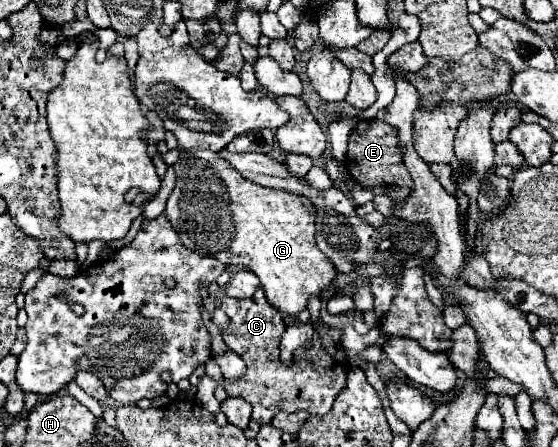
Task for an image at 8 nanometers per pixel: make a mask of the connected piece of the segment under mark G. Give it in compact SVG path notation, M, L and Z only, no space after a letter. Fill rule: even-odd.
M202 148L182 150L178 162L174 164L174 170L176 188L166 202L166 216L184 246L200 254L214 256L222 264L228 262L234 266L246 266L260 278L268 302L290 316L302 312L312 294L320 296L320 290L332 284L336 268L332 268L332 262L328 262L328 258L324 258L324 254L316 246L316 208L306 196L280 188L260 186L244 178L218 152Z

